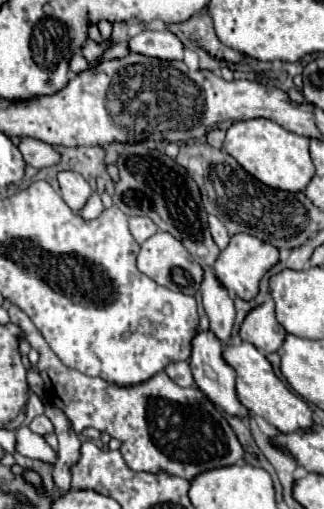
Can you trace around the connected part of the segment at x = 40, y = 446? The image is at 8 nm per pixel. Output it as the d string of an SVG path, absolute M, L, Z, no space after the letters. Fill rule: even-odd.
M28 427L16 429L16 453L24 457L38 457L42 461L56 461L56 453L50 449L50 445L44 441L44 437L32 433Z

